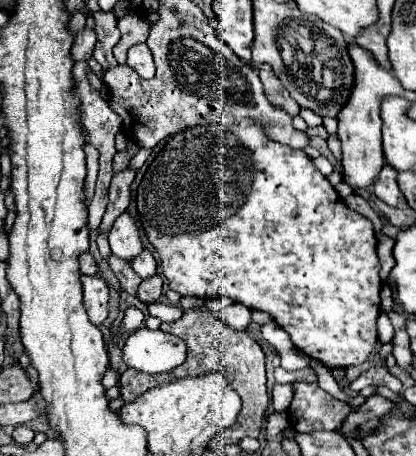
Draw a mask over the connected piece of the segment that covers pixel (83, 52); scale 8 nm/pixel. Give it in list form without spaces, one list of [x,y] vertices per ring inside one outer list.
[[[82,27],[78,31],[74,47],[72,47],[74,59],[76,61],[88,61],[92,57],[92,53],[94,53],[94,45],[96,45],[96,33],[94,33],[94,29]]]

